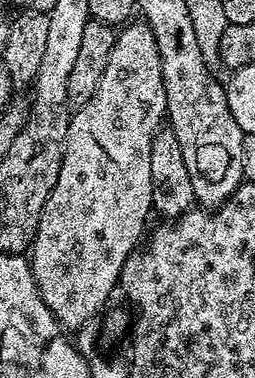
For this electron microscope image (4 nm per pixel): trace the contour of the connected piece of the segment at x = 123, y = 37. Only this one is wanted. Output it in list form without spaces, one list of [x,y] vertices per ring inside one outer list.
[[[127,22],[115,34],[112,53],[108,57],[108,65],[104,69],[104,77],[100,77],[100,85],[96,85],[96,93],[92,93],[92,97],[88,97],[85,105],[77,108],[70,116],[68,141],[66,142],[64,157],[60,165],[60,177],[56,177],[56,185],[44,205],[42,216],[38,222],[38,232],[34,238],[34,245],[28,252],[30,268],[34,274],[34,280],[44,305],[48,305],[48,309],[52,309],[52,313],[58,319],[58,324],[70,333],[74,333],[77,327],[84,326],[89,319],[96,318],[98,310],[100,310],[100,315],[103,308],[107,306],[105,303],[109,301],[110,294],[116,291],[119,286],[122,270],[124,269],[124,261],[128,261],[131,251],[135,250],[143,242],[144,232],[147,230],[146,218],[152,215],[152,141],[154,140],[155,131],[163,126],[166,119],[166,94],[164,93],[164,77],[160,69],[160,53],[156,49],[156,37],[152,37],[152,29],[146,22],[134,22]]]

